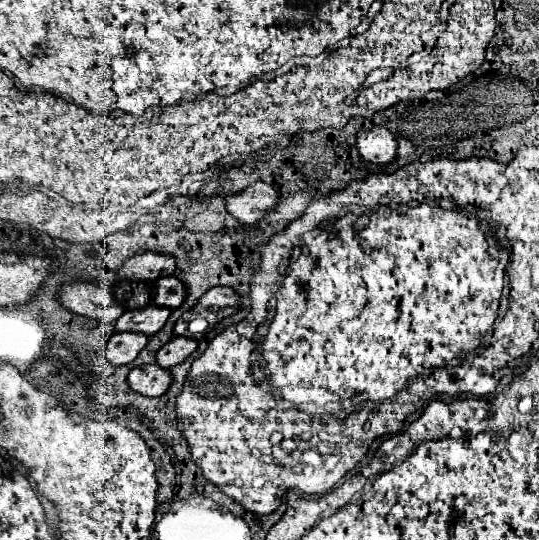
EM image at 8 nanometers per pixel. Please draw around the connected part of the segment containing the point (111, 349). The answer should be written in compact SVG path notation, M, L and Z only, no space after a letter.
M117 332L117 334L111 336L111 340L105 346L105 358L109 358L109 362L115 364L115 366L129 364L145 348L147 340L149 338L145 334L137 334L137 332Z

